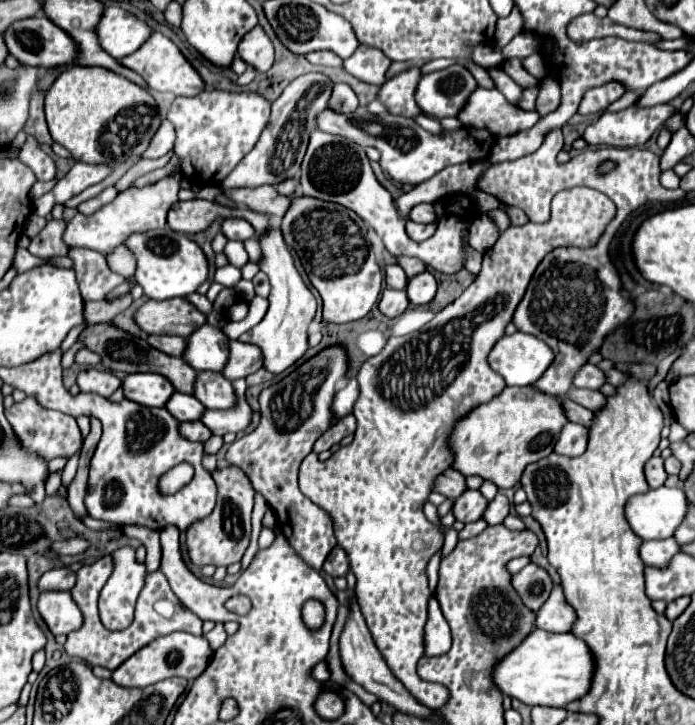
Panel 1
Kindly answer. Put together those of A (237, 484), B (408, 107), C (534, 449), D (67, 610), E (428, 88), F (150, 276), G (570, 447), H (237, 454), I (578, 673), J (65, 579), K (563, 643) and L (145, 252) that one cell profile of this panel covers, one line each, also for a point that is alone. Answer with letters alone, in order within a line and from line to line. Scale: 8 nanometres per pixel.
A
B
C
D
E
F L
G
H
I K
J

